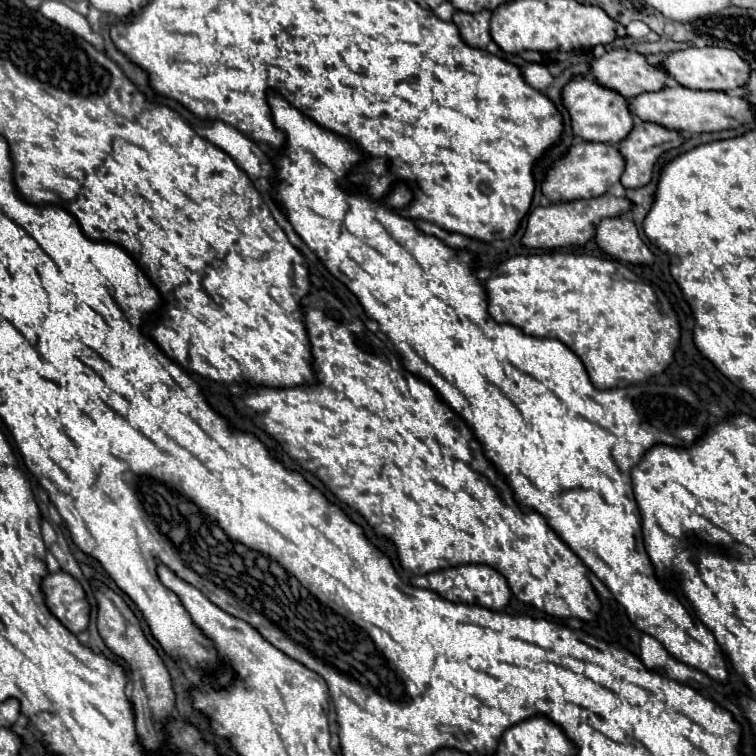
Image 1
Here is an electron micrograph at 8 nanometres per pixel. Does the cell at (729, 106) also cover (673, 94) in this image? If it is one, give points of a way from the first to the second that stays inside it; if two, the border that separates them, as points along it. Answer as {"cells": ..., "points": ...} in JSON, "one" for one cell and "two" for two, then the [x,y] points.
{"cells":"one","points":[[701,101]]}

